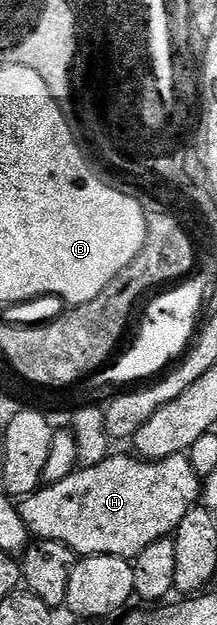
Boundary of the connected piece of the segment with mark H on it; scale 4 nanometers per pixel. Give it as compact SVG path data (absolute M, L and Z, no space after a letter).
M112 453L108 455L105 461L101 461L95 467L83 467L77 469L69 477L65 477L65 481L57 481L56 483L48 483L40 486L38 491L34 491L32 495L28 495L26 499L18 504L21 517L25 521L28 532L36 539L48 539L49 541L61 541L65 545L69 545L69 549L73 549L76 556L86 557L89 555L116 555L122 559L133 561L141 553L141 549L153 545L153 541L158 539L166 539L174 536L175 530L181 525L181 521L185 517L185 513L189 513L191 508L196 506L201 499L201 480L198 473L193 469L190 458L186 454L170 455L164 459L149 459L142 457L134 457L130 459L127 455L118 455Z

